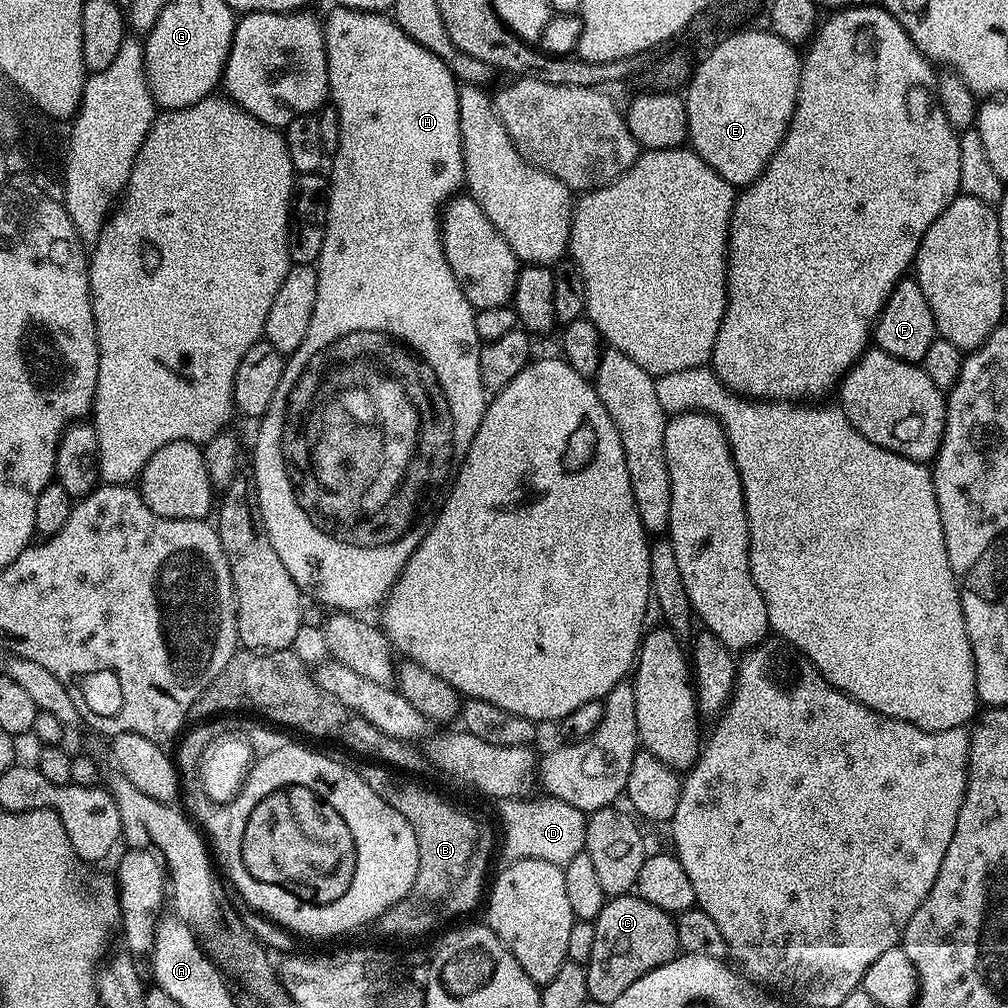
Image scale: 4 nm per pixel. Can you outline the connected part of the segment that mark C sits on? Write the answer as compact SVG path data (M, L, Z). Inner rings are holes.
M629 894L611 897L594 922L594 950L584 969L588 999L610 1006L642 974L670 962L680 952L678 930L673 913L650 906L641 896Z

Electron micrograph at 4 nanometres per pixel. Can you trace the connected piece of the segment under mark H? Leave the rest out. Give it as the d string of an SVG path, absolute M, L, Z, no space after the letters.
M333 7L334 10L327 17L323 17L324 25L324 45L326 46L326 58L328 59L328 95L331 107L338 110L340 119L340 141L338 150L331 153L330 168L332 172L328 176L328 213L326 214L326 238L322 238L322 254L315 262L316 273L318 274L318 298L314 298L314 314L310 314L310 327L306 330L306 338L302 338L302 346L298 346L296 352L287 357L282 382L278 382L278 390L274 390L274 402L266 410L264 416L259 417L258 424L260 429L256 432L256 449L252 452L252 468L250 474L256 479L258 486L258 502L260 503L260 513L266 534L270 538L270 543L274 546L274 551L278 553L278 558L282 558L282 566L286 566L286 571L290 573L290 578L299 586L301 593L305 597L313 596L315 603L320 606L329 604L329 609L353 614L367 613L367 608L383 605L388 599L388 592L394 586L394 582L402 574L406 562L410 562L410 554L414 554L416 547L426 538L426 534L431 530L432 523L436 521L436 513L441 506L448 500L448 495L452 492L452 483L460 473L462 462L470 450L470 442L474 442L474 434L484 417L486 407L486 393L482 386L482 374L480 373L480 349L482 342L478 338L478 330L474 330L474 318L476 312L472 303L462 294L462 286L454 278L454 270L450 270L450 262L446 262L446 254L442 250L442 238L440 237L440 217L445 203L457 195L465 187L464 183L464 155L462 154L462 134L460 133L460 84L452 74L452 69L445 60L437 56L432 48L418 46L406 30L402 30L396 25L395 19L391 15L383 12L359 12L353 8Z

